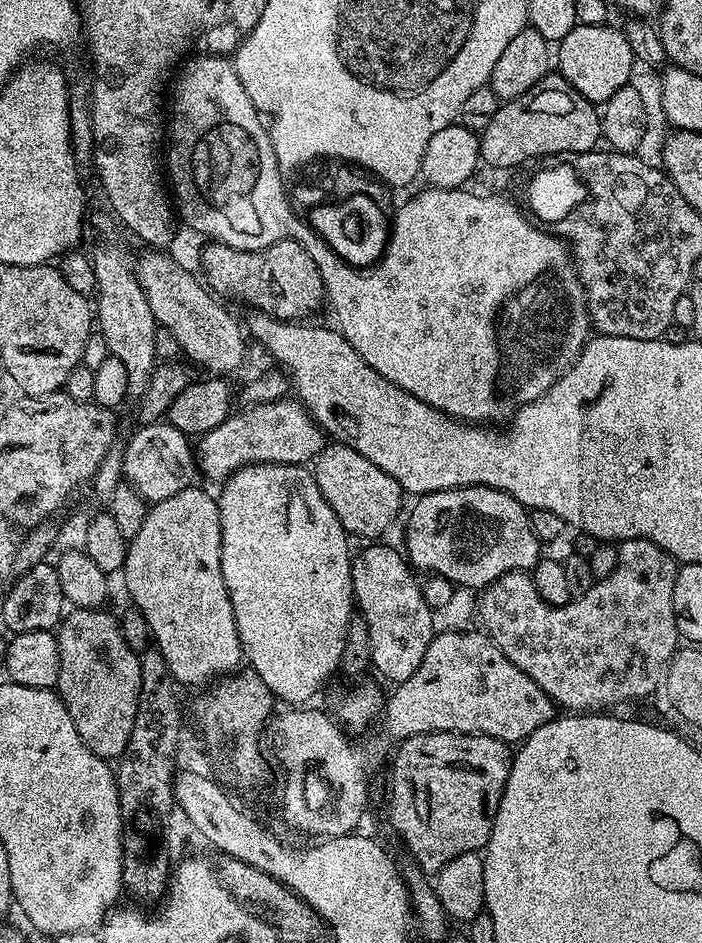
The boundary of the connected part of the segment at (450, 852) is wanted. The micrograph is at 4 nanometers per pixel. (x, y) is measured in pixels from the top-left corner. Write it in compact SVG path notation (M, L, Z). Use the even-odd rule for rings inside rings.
M423 732L399 741L392 760L392 793L388 796L388 820L412 851L415 867L435 874L463 852L480 852L492 833L494 818L502 802L504 787L512 769L513 749L498 738L467 736L461 732Z

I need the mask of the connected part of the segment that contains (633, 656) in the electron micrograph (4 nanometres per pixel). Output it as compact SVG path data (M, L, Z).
M625 540L619 545L619 549L620 564L614 570L614 574L610 574L605 580L593 583L592 589L585 596L575 597L576 612L568 612L567 607L556 608L546 603L528 572L502 574L502 578L489 584L478 596L478 616L479 619L484 619L482 628L486 635L498 646L498 650L502 650L502 654L506 654L506 658L510 658L510 662L514 662L514 666L518 666L518 670L522 670L522 674L530 674L530 678L534 678L534 682L538 682L538 686L546 690L548 697L556 703L557 709L568 714L604 714L615 709L612 708L615 704L624 704L627 700L646 699L655 688L659 689L663 685L668 664L678 651L678 643L676 644L678 633L674 618L674 578L678 567L677 561L673 560L672 555L666 550L662 550L662 546L649 540Z

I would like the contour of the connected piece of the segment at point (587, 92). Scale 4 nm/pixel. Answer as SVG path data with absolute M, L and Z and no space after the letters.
M611 23L598 26L576 24L570 34L566 34L566 38L558 41L559 75L564 76L566 82L570 82L570 86L582 94L582 98L597 106L603 105L618 90L629 87L628 79L634 57L623 31L619 27L612 27Z

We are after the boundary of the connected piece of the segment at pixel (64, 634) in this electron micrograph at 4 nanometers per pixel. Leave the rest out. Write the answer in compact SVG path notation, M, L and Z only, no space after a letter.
M76 608L72 613L68 612L60 620L55 638L60 659L55 691L74 722L74 730L78 730L82 742L86 742L86 746L90 746L94 754L106 761L115 761L126 750L134 727L139 702L141 657L134 650L130 650L130 646L126 646L119 619L115 615L111 616L108 610Z

